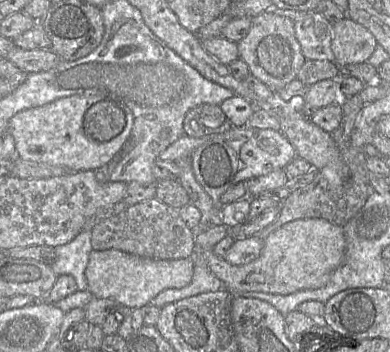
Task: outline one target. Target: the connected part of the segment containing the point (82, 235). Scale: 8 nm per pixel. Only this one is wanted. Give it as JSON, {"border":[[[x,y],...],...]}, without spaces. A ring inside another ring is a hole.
{"border":[[[82,230],[73,240],[54,247],[55,260],[51,268],[55,275],[71,275],[80,291],[88,289],[85,269],[89,255],[93,250],[91,246],[91,230]]]}

